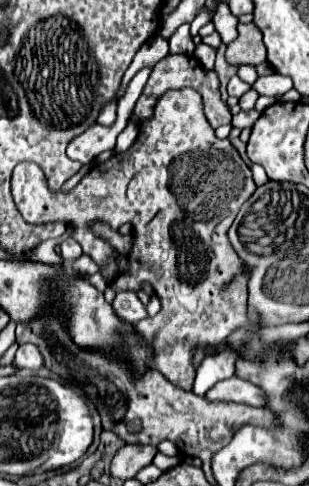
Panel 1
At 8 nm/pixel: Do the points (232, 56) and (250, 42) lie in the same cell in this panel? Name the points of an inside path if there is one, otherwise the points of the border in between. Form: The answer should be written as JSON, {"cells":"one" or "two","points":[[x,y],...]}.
{"cells":"one","points":[[239,46]]}

